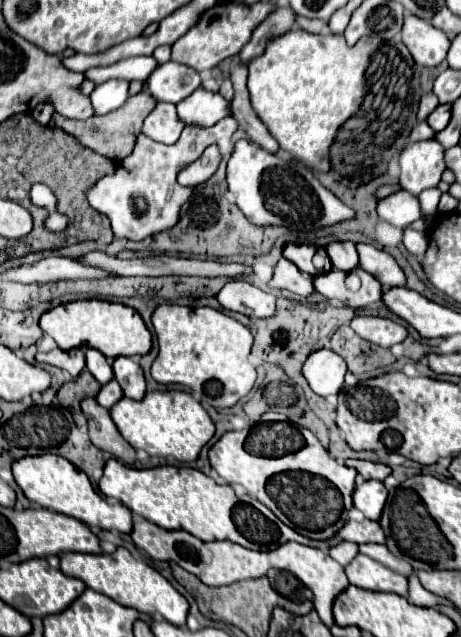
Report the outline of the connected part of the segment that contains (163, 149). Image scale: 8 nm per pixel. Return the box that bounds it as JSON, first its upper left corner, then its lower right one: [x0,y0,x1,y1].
[86,103,236,241]

